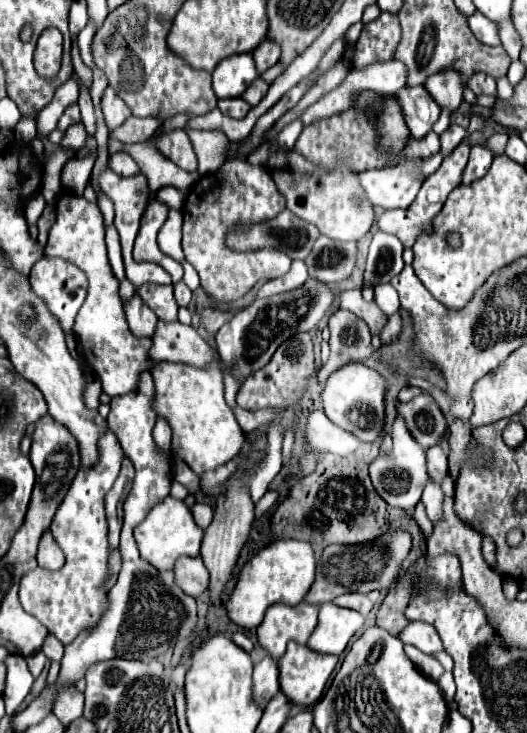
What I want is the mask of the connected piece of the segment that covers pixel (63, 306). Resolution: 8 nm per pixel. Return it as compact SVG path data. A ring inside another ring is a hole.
M44 256L42 260L38 260L34 264L34 268L30 272L30 286L32 286L32 292L38 298L42 298L42 302L48 306L50 314L56 316L64 334L70 334L72 326L74 326L74 318L86 298L86 288L88 288L88 280L82 274L82 270L78 270L74 264L64 262L60 258L46 258Z

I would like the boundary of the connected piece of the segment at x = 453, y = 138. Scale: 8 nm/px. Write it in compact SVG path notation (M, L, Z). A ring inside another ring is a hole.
M452 122L450 128L440 136L440 142L442 142L442 150L440 152L450 154L464 140L464 136L466 136L466 130L462 126L458 126L458 124Z

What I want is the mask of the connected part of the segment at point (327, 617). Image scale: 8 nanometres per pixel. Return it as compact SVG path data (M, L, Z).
M330 604L320 606L318 626L312 632L308 646L320 654L342 654L362 628L366 618L350 608L340 608Z

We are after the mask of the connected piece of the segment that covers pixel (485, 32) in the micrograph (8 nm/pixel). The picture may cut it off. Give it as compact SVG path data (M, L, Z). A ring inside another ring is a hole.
M474 12L472 16L468 16L468 26L472 30L472 34L488 44L488 46L498 46L500 44L500 38L498 38L498 30L496 30L496 22L484 18L480 12Z

